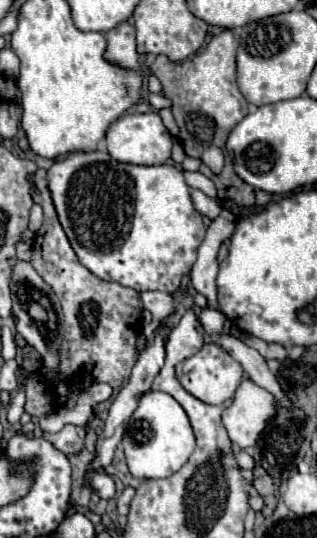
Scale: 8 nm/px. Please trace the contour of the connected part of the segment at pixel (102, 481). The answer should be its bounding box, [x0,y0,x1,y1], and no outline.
[92,472,116,498]

